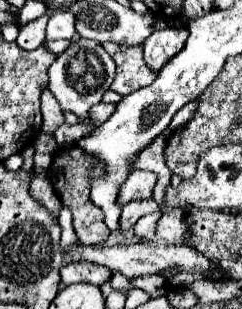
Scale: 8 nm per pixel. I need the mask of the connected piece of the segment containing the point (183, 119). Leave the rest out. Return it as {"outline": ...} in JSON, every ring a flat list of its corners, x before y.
{"outline":[[193,101,193,103,187,103,181,111,177,111,177,115,173,117,173,121,171,121,171,125,169,125,169,129,171,131,175,131,175,129,179,129,179,127,183,127,185,123,189,123,189,119,193,119,193,111,197,109,197,103,199,101]]}

